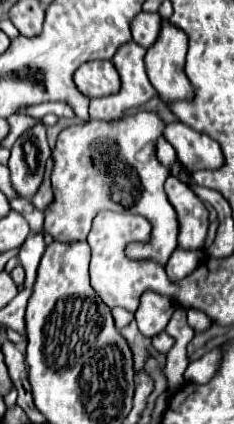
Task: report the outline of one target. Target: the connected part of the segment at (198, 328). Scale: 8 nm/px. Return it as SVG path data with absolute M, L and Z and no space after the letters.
M188 309L187 321L195 329L195 333L203 333L203 331L207 331L211 327L211 319L202 311L196 309Z

